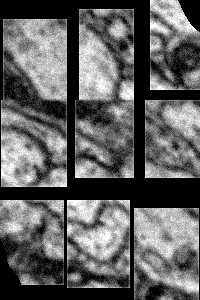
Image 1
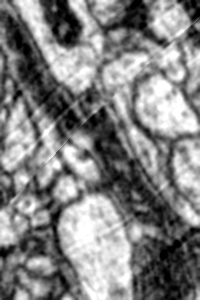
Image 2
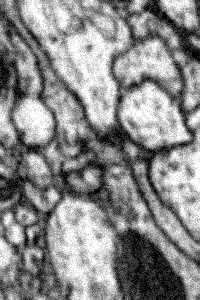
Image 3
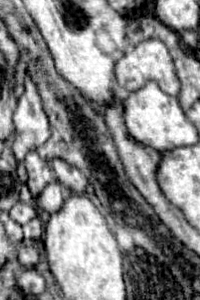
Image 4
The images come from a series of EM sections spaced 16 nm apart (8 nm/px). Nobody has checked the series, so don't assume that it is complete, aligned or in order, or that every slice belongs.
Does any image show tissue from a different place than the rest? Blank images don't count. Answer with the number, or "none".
none

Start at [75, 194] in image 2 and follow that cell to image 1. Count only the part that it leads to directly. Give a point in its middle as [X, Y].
[127, 93]

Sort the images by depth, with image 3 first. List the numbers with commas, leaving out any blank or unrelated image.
3, 1, 4, 2

